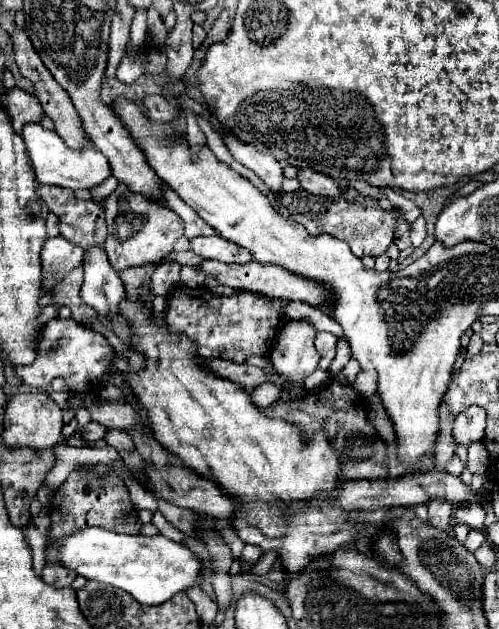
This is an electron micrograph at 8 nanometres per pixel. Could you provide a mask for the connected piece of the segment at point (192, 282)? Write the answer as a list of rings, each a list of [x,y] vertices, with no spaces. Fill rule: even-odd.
[[[183,266],[180,272],[180,284],[188,288],[196,288],[204,285],[205,274],[195,270],[191,266]]]

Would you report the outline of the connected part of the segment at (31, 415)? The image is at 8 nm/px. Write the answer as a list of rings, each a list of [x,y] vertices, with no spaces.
[[[23,392],[15,394],[7,400],[5,406],[5,426],[3,426],[3,442],[11,448],[27,446],[33,450],[53,448],[61,442],[61,428],[63,428],[63,412],[53,402],[53,398],[45,392]]]

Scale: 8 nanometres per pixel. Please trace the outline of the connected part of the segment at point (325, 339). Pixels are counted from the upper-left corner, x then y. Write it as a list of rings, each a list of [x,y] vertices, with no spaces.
[[[319,332],[315,338],[315,346],[321,354],[321,368],[329,368],[331,360],[335,358],[335,346],[337,346],[337,338],[329,332]]]

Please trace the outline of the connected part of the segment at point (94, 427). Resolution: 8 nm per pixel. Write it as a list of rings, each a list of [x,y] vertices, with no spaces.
[[[89,422],[89,424],[83,426],[81,436],[83,436],[83,440],[87,440],[87,442],[97,442],[97,440],[103,440],[105,430],[107,430],[107,428],[101,426],[101,424],[97,424],[97,422]]]

